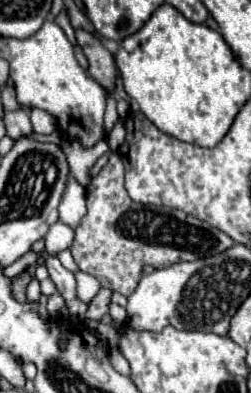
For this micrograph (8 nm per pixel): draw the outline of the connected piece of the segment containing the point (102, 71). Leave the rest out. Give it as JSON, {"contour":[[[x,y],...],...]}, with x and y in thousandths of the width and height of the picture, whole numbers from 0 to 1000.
{"contour":[[[307,74],[299,79],[307,89],[307,109],[331,120],[331,135],[355,155],[355,191],[426,232],[458,232],[458,196],[466,196],[466,176],[450,170],[458,165],[458,150],[450,140],[410,120],[402,99],[331,79],[331,74]]]}

